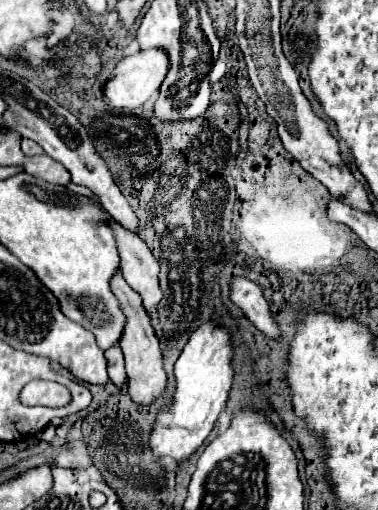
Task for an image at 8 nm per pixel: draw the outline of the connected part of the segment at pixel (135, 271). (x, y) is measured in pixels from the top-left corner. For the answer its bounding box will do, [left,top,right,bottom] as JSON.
[108,215,162,335]

